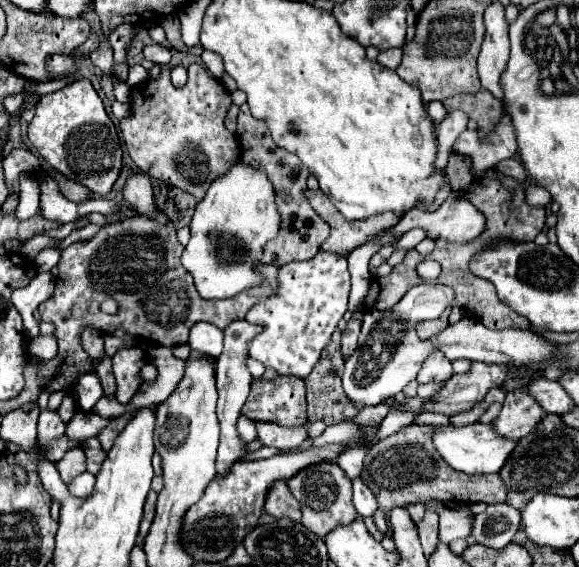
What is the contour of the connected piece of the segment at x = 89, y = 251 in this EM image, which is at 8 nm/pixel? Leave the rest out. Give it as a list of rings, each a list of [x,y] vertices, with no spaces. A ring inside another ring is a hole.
[[[147,216],[123,218],[85,242],[75,242],[61,252],[61,260],[57,264],[59,276],[55,284],[55,294],[39,304],[41,320],[51,322],[55,326],[55,338],[59,344],[59,352],[53,360],[35,362],[27,360],[23,368],[25,388],[17,396],[17,408],[37,402],[39,394],[49,388],[49,384],[59,378],[69,366],[77,366],[77,376],[93,372],[93,358],[81,348],[79,334],[89,324],[101,332],[125,330],[127,334],[137,334],[135,338],[147,340],[151,344],[159,344],[171,348],[173,344],[187,344],[189,330],[195,322],[233,322],[237,318],[245,318],[247,310],[267,300],[277,290],[277,266],[263,266],[265,282],[249,292],[241,292],[233,298],[225,300],[205,300],[199,296],[193,286],[193,276],[181,266],[183,246],[177,240],[175,226],[159,226]],[[105,298],[113,298],[119,306],[117,314],[103,314],[101,302]]]

